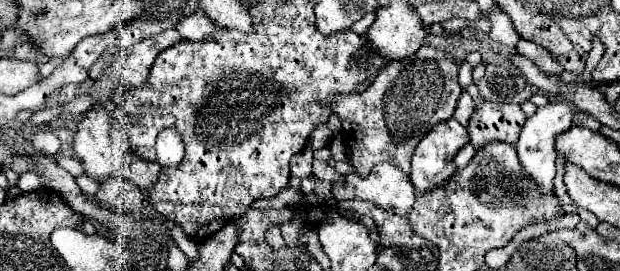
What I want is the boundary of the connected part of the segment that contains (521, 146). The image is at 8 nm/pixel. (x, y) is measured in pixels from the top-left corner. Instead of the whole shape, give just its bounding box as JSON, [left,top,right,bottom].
[515,103,575,193]

